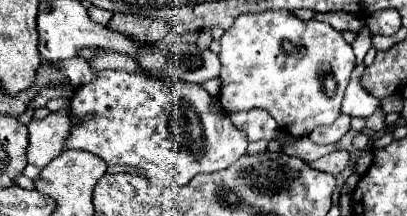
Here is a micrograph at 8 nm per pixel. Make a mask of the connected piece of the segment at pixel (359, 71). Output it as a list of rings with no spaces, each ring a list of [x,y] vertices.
[[[363,63],[357,65],[352,71],[350,84],[342,102],[342,112],[348,116],[364,116],[368,118],[370,114],[374,114],[380,108],[380,100],[374,98],[372,94],[368,94],[360,84],[358,78],[364,73],[365,66]]]

